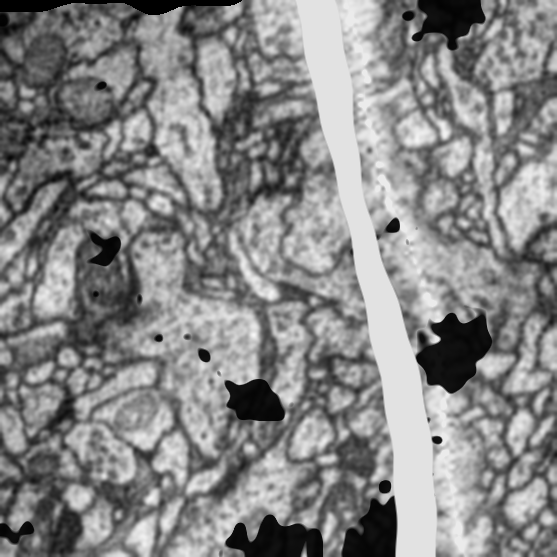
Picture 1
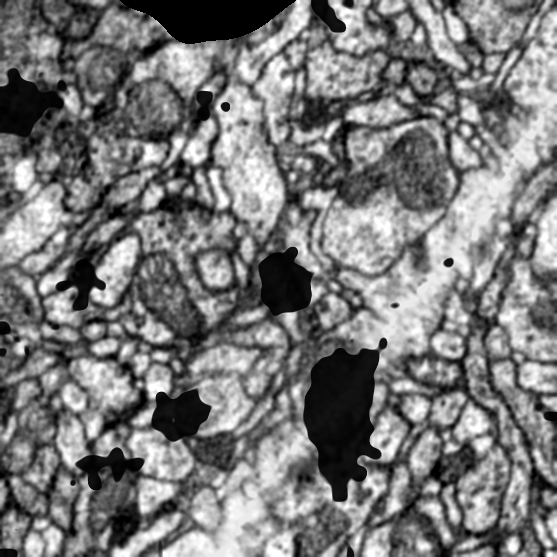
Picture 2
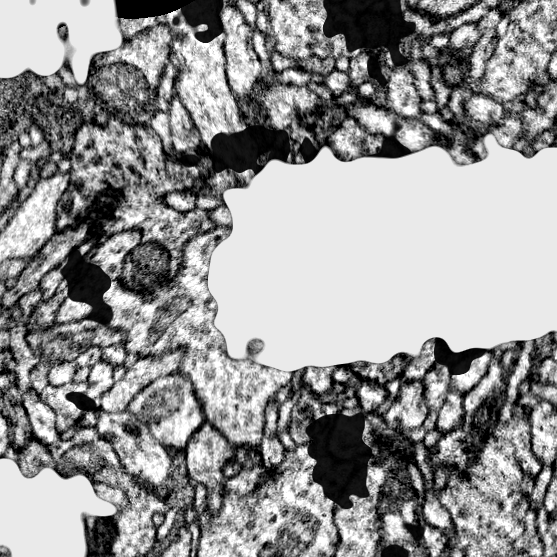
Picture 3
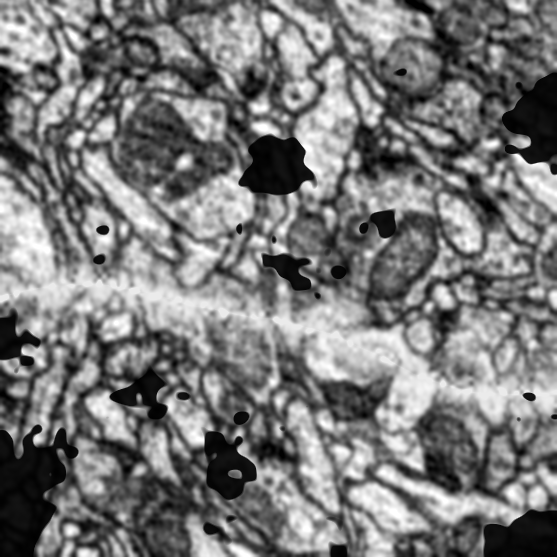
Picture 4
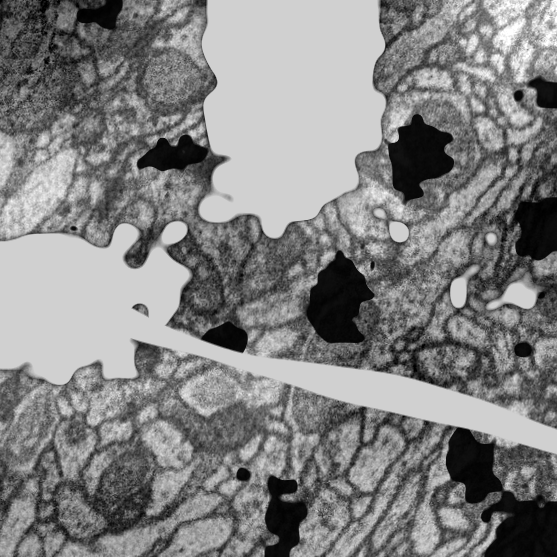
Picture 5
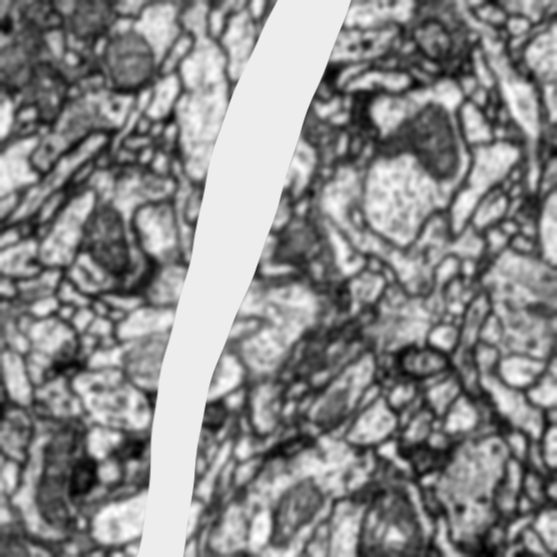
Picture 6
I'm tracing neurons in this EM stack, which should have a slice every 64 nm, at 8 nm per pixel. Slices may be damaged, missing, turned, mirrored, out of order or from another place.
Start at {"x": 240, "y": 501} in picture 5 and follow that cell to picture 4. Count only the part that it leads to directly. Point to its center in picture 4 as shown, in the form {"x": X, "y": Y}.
{"x": 313, "y": 469}

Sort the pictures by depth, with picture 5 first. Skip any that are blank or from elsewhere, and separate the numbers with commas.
5, 4, 2, 6, 1, 3

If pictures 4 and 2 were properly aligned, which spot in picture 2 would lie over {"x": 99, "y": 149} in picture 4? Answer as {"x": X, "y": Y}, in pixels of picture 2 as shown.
{"x": 474, "y": 179}

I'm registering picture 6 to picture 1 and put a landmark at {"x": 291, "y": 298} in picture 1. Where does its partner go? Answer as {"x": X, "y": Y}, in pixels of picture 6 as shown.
{"x": 375, "y": 276}

